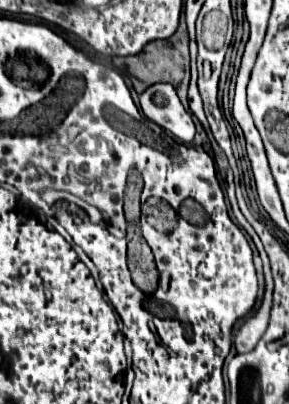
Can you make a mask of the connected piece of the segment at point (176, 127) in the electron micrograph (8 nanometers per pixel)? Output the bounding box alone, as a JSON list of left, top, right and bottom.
[141,83,195,143]

